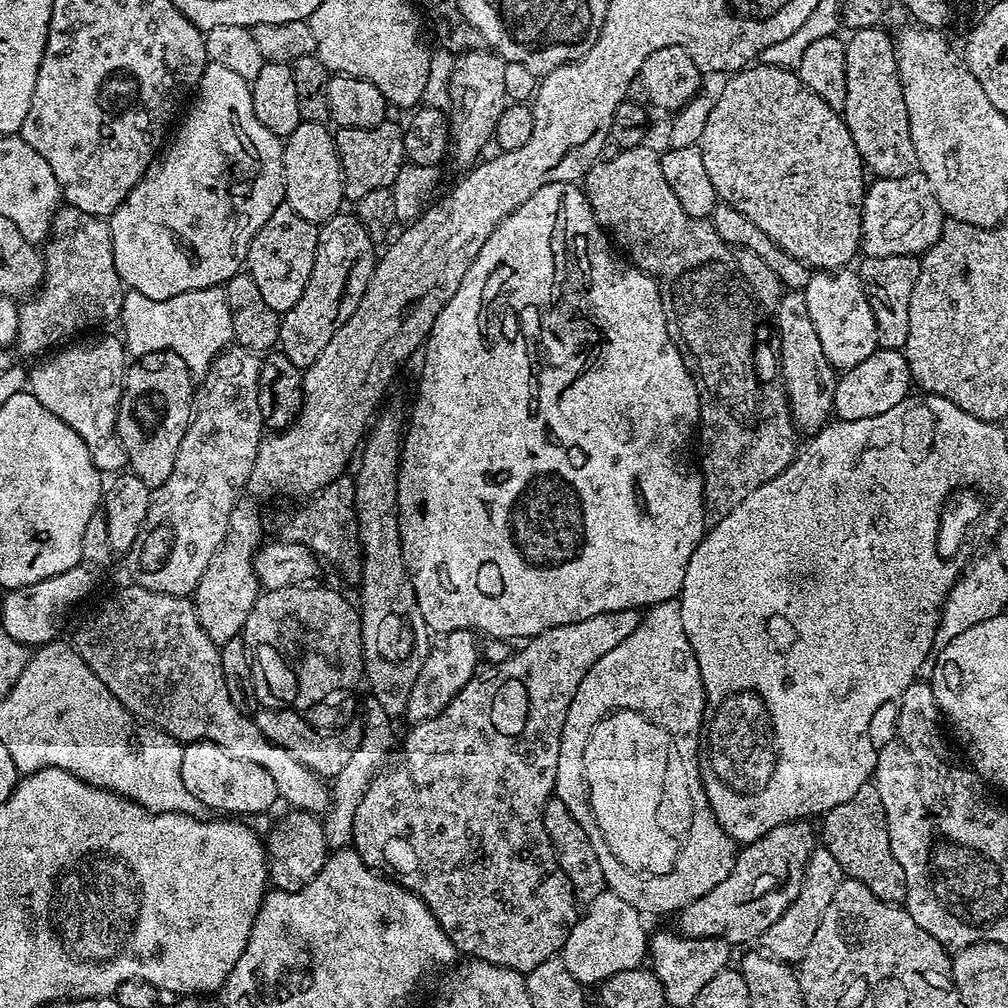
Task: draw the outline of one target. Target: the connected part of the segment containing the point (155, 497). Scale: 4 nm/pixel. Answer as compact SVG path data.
M229 346L212 359L192 397L192 421L174 458L170 478L150 496L146 518L134 546L126 553L131 583L158 594L191 597L218 546L228 532L230 514L238 503L236 492L244 492L254 470L254 458L266 435L262 410L258 410L258 374L261 357L239 346Z

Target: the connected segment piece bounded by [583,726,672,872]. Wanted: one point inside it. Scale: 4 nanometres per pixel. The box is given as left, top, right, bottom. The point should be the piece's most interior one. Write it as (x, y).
(615, 781)

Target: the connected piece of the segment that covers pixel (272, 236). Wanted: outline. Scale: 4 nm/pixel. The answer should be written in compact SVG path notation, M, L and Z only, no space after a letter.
M287 202L280 204L270 218L254 234L250 242L250 250L246 261L246 270L258 285L262 299L270 305L270 310L281 314L289 312L302 298L302 290L306 290L306 282L310 282L310 270L314 270L314 258L318 254L320 230L311 224L302 214L298 214Z

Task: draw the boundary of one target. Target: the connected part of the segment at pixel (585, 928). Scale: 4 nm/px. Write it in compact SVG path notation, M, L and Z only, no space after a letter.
M605 890L598 894L579 913L562 949L566 970L585 986L599 986L603 980L622 970L634 970L645 963L648 954L649 933L644 933L645 917L630 902L622 902L618 894Z

